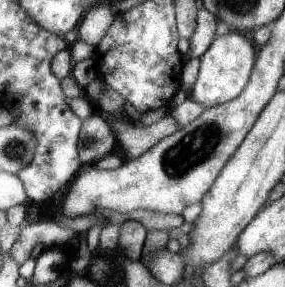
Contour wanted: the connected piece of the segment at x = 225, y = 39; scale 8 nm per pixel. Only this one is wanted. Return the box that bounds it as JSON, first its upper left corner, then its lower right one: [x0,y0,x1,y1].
[189,29,256,108]

